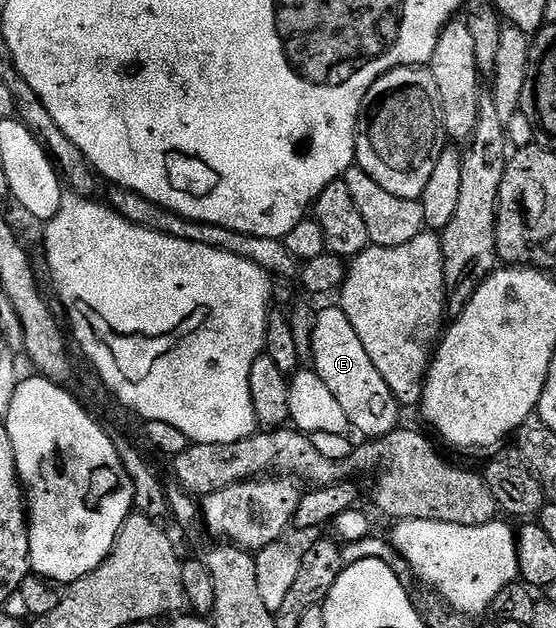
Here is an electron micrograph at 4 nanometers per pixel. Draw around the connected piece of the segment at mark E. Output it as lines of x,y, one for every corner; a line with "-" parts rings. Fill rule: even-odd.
339,306
325,308
314,315
311,368
331,393
335,394
350,425
354,429
357,427
365,435
362,437
385,436
398,427
400,420
397,419
403,413
402,405
397,403
395,394
391,394
387,382
383,382
379,370
375,370
375,362
371,362
367,350
363,350
359,334
355,334
351,322
347,322
347,314

